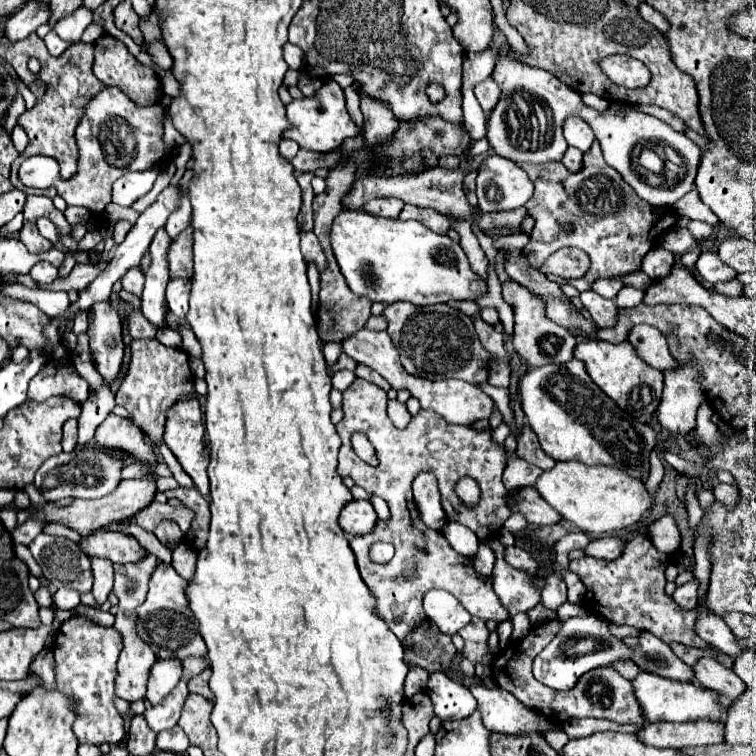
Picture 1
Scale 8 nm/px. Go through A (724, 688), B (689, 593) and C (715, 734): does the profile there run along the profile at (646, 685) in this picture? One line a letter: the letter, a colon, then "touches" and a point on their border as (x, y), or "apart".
A: touches (714, 691)
B: apart
C: touches (687, 722)

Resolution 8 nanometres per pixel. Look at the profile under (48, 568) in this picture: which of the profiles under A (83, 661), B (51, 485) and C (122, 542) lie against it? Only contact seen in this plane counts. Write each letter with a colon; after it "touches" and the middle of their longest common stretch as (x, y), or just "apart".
A: apart
B: apart
C: touches (83, 551)

